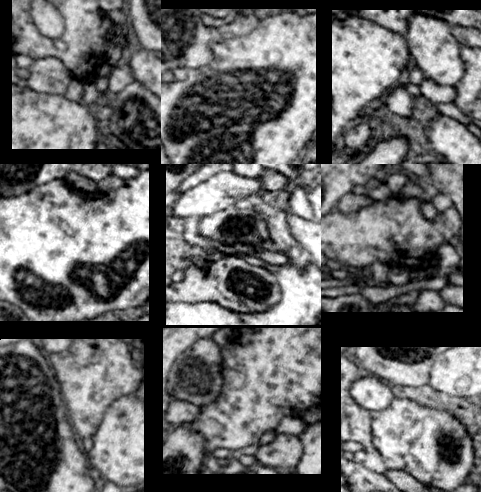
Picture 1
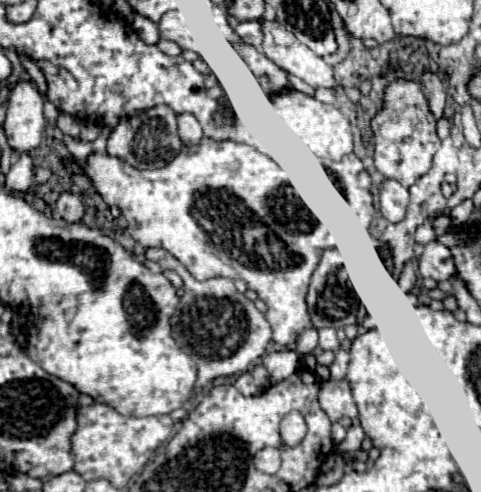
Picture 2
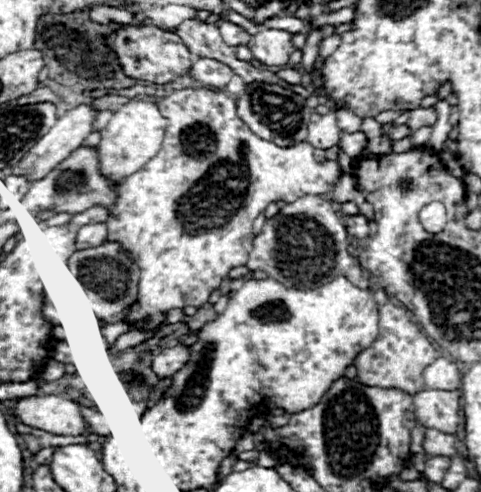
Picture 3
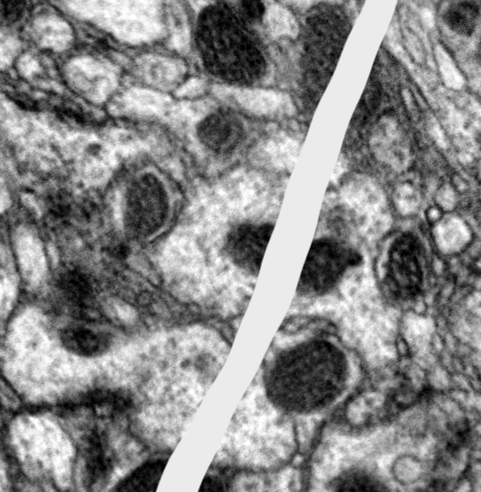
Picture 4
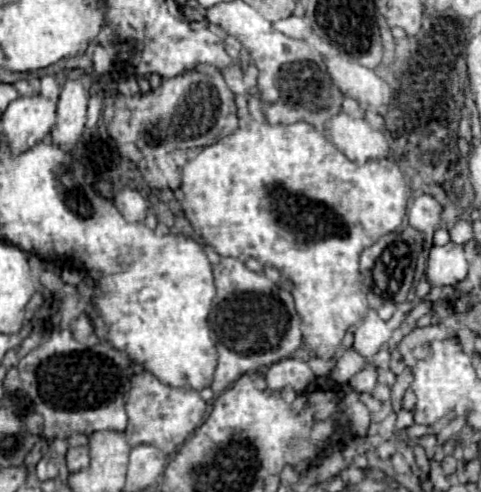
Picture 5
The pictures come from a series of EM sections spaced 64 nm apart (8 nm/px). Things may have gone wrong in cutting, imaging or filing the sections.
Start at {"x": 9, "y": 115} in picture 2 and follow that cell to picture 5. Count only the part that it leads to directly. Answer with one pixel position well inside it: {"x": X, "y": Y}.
{"x": 72, "y": 109}

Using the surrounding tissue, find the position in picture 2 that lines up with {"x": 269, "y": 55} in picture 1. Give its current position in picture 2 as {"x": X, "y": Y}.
{"x": 174, "y": 221}

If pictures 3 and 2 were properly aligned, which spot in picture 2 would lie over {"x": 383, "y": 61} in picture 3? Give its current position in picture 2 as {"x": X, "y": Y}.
{"x": 400, "y": 387}

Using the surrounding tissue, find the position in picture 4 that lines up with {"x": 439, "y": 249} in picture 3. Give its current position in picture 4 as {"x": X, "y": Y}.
{"x": 381, "y": 489}

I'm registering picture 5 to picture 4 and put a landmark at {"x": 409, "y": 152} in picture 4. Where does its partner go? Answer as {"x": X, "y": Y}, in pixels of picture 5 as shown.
{"x": 444, "y": 169}

